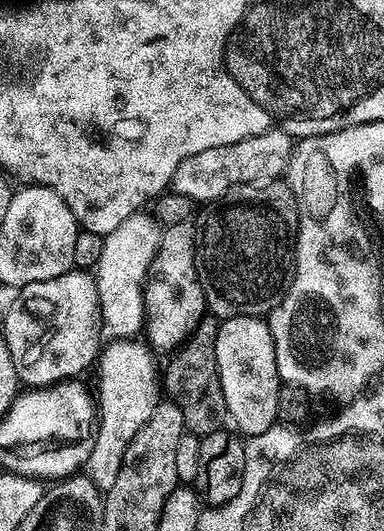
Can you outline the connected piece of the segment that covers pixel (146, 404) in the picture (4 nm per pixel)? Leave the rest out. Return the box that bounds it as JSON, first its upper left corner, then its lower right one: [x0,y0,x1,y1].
[84,338,162,494]

